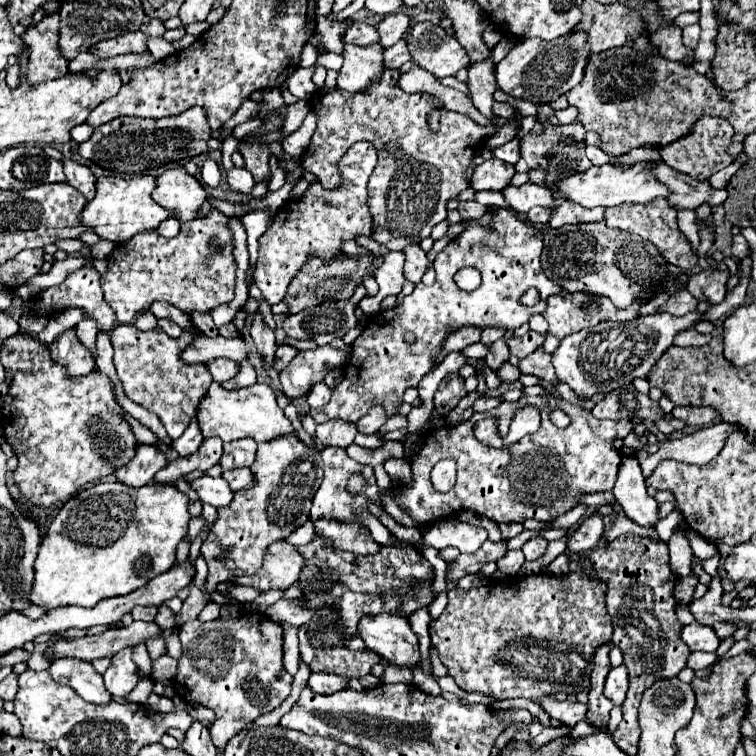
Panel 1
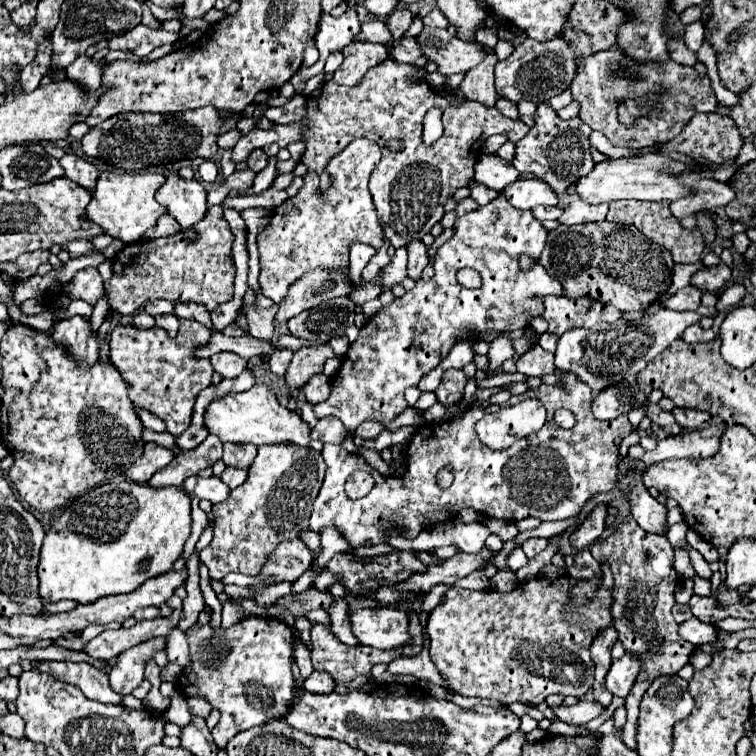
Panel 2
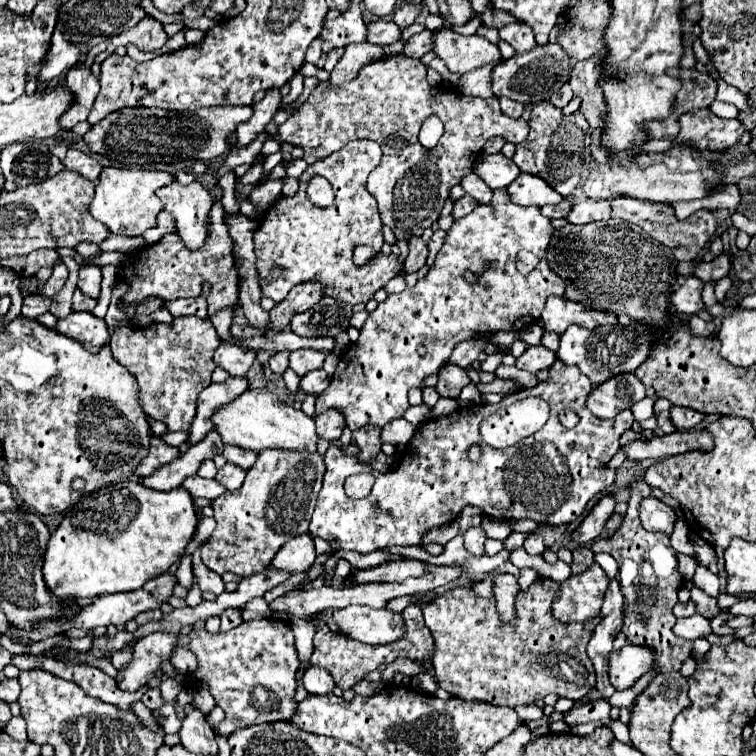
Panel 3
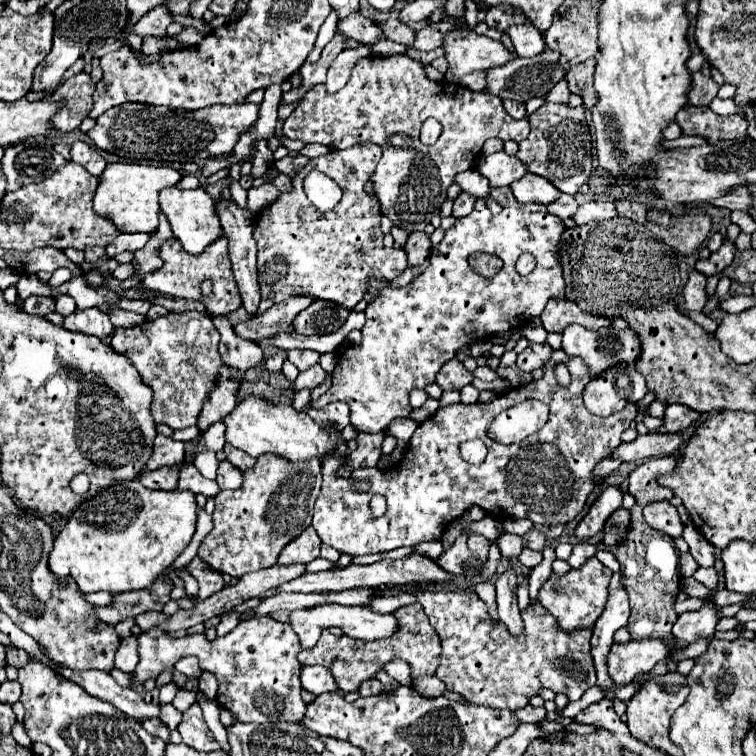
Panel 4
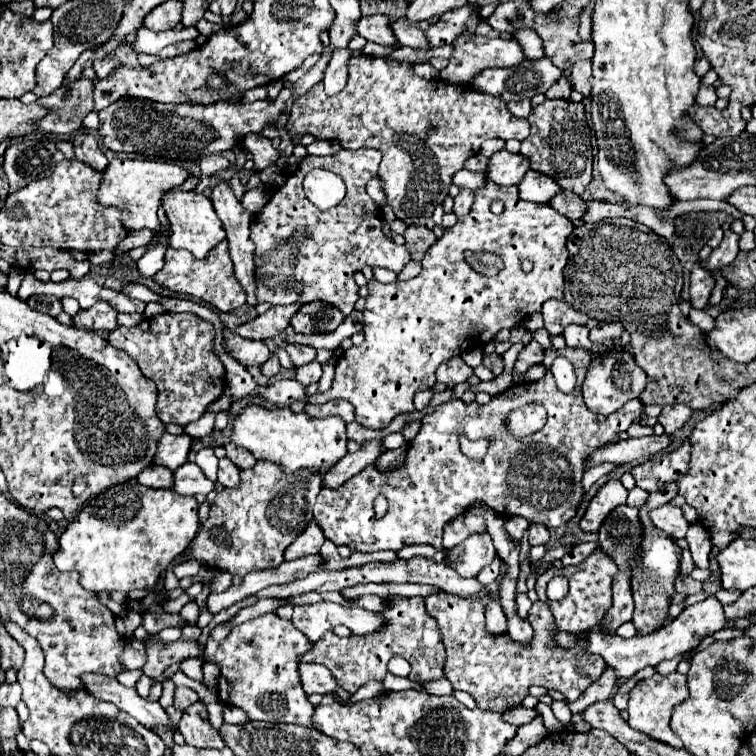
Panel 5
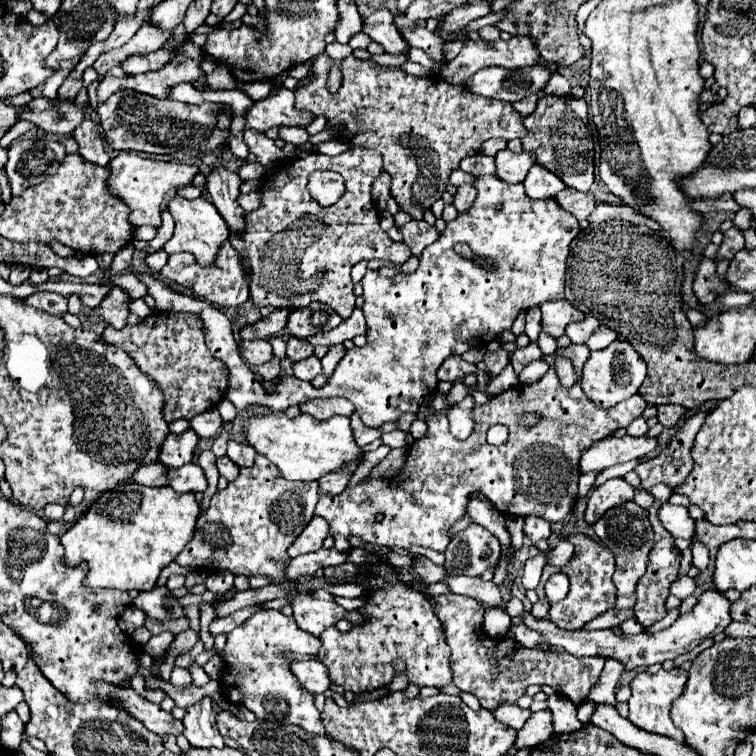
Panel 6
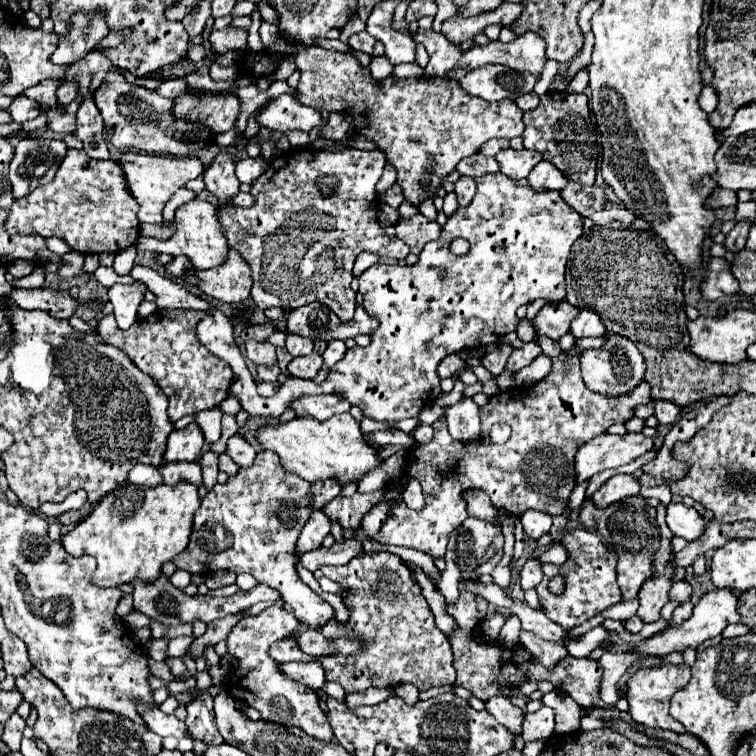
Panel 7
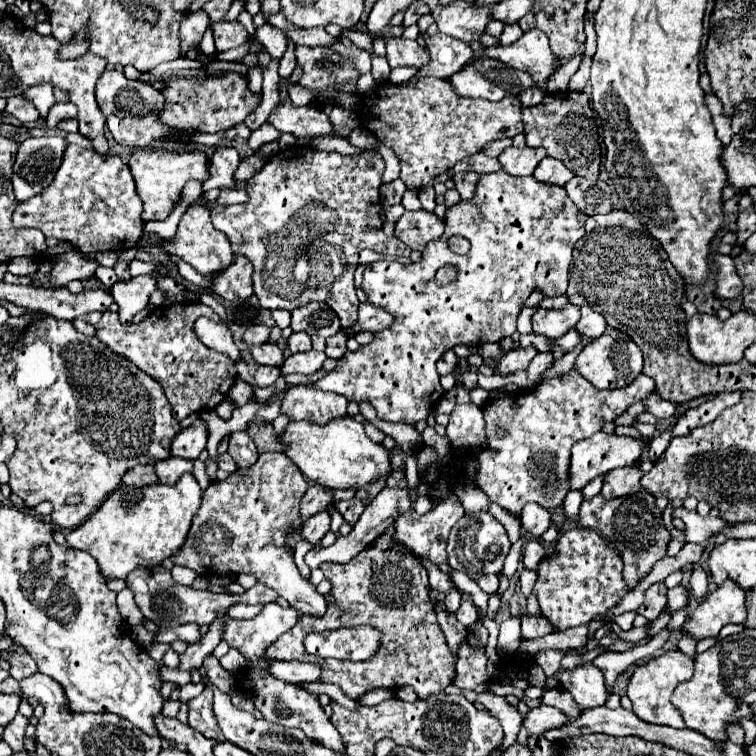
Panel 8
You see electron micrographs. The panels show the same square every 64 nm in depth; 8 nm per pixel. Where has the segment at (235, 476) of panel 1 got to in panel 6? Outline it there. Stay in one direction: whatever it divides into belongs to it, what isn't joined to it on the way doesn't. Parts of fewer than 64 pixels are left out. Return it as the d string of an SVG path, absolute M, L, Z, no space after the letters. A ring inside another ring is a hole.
M222 456L222 458L218 458L218 472L220 472L220 476L224 476L226 480L234 480L236 476L238 476L238 466L228 458L228 456Z

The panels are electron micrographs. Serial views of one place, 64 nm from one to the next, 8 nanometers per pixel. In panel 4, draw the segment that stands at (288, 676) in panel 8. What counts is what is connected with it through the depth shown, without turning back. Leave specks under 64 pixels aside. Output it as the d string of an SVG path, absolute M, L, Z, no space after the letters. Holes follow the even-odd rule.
M304 666L302 668L302 688L306 692L312 692L316 696L324 692L336 692L338 690L334 676L324 666Z

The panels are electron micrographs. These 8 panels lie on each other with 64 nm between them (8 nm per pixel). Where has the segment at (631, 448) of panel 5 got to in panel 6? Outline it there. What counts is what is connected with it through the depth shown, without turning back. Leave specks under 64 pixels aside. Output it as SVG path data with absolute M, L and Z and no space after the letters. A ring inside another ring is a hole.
M608 436L604 440L594 442L590 448L586 448L580 456L580 472L600 472L614 464L624 464L634 458L644 458L648 452L656 448L656 438L648 436Z

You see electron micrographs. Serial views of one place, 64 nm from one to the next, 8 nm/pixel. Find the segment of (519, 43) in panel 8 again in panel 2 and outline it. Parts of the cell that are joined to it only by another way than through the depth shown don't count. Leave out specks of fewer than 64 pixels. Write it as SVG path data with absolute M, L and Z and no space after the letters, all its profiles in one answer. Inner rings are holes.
M424 28L418 36L424 56L438 64L438 72L444 76L456 72L468 72L486 60L490 50L476 40L460 40L448 30Z

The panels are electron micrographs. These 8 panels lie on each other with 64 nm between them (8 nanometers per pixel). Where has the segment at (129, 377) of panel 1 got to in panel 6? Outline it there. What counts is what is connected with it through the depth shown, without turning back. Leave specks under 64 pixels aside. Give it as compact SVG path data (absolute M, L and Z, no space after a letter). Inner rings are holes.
M154 312L138 324L126 326L122 330L106 324L102 338L108 344L114 344L128 352L136 366L156 380L156 384L164 392L166 422L174 422L178 418L190 420L224 400L224 392L228 388L228 368L222 360L214 358L208 352L202 336L202 320L198 314Z

